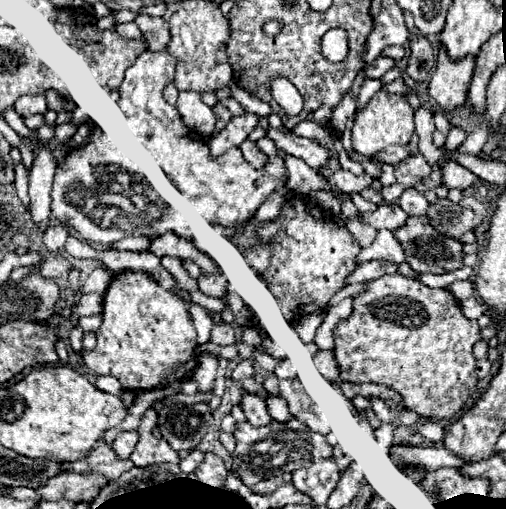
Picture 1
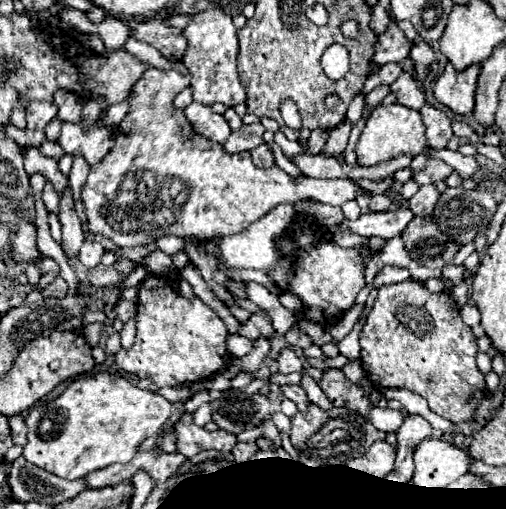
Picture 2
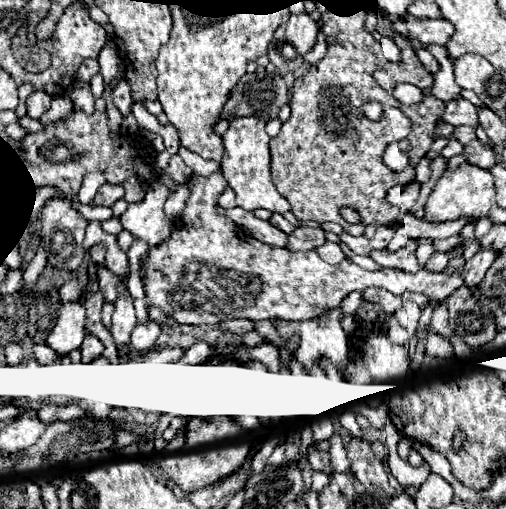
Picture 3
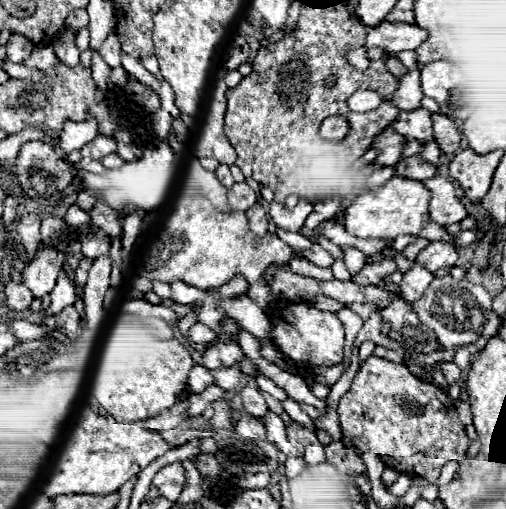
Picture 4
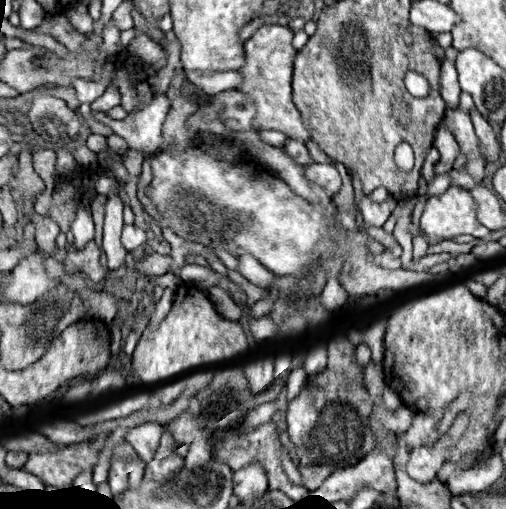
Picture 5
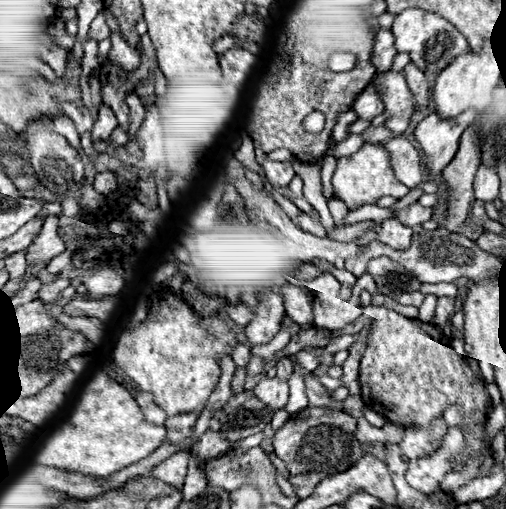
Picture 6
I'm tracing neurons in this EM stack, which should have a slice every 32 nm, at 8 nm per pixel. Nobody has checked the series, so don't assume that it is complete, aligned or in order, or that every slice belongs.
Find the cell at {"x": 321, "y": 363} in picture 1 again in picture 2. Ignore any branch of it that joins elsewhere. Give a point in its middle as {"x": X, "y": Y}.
{"x": 354, "y": 372}

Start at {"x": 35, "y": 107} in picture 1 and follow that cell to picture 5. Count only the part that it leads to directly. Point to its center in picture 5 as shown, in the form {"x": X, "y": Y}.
{"x": 104, "y": 104}

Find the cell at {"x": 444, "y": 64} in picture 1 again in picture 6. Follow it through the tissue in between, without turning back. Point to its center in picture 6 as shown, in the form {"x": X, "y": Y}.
{"x": 441, "y": 139}

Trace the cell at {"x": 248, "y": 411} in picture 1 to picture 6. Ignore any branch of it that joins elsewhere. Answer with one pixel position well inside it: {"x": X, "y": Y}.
{"x": 274, "y": 390}

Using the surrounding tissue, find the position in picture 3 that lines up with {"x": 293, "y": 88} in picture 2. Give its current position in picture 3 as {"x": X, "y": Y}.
{"x": 347, "y": 191}

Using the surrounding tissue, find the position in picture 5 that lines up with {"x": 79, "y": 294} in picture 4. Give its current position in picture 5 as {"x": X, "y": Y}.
{"x": 99, "y": 230}

